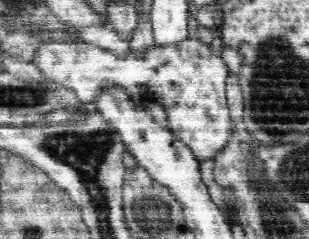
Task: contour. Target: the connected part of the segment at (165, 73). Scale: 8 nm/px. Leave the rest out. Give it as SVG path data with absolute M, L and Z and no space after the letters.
M187 38L173 45L153 45L143 57L129 51L125 56L99 48L87 42L66 44L66 42L45 42L35 51L31 62L41 69L47 79L69 88L79 97L81 103L93 102L93 96L107 83L119 83L129 94L139 94L144 99L159 102L164 106L168 124L176 137L191 147L198 161L211 160L231 138L231 119L227 104L227 77L230 75L225 61L215 54L208 44Z

